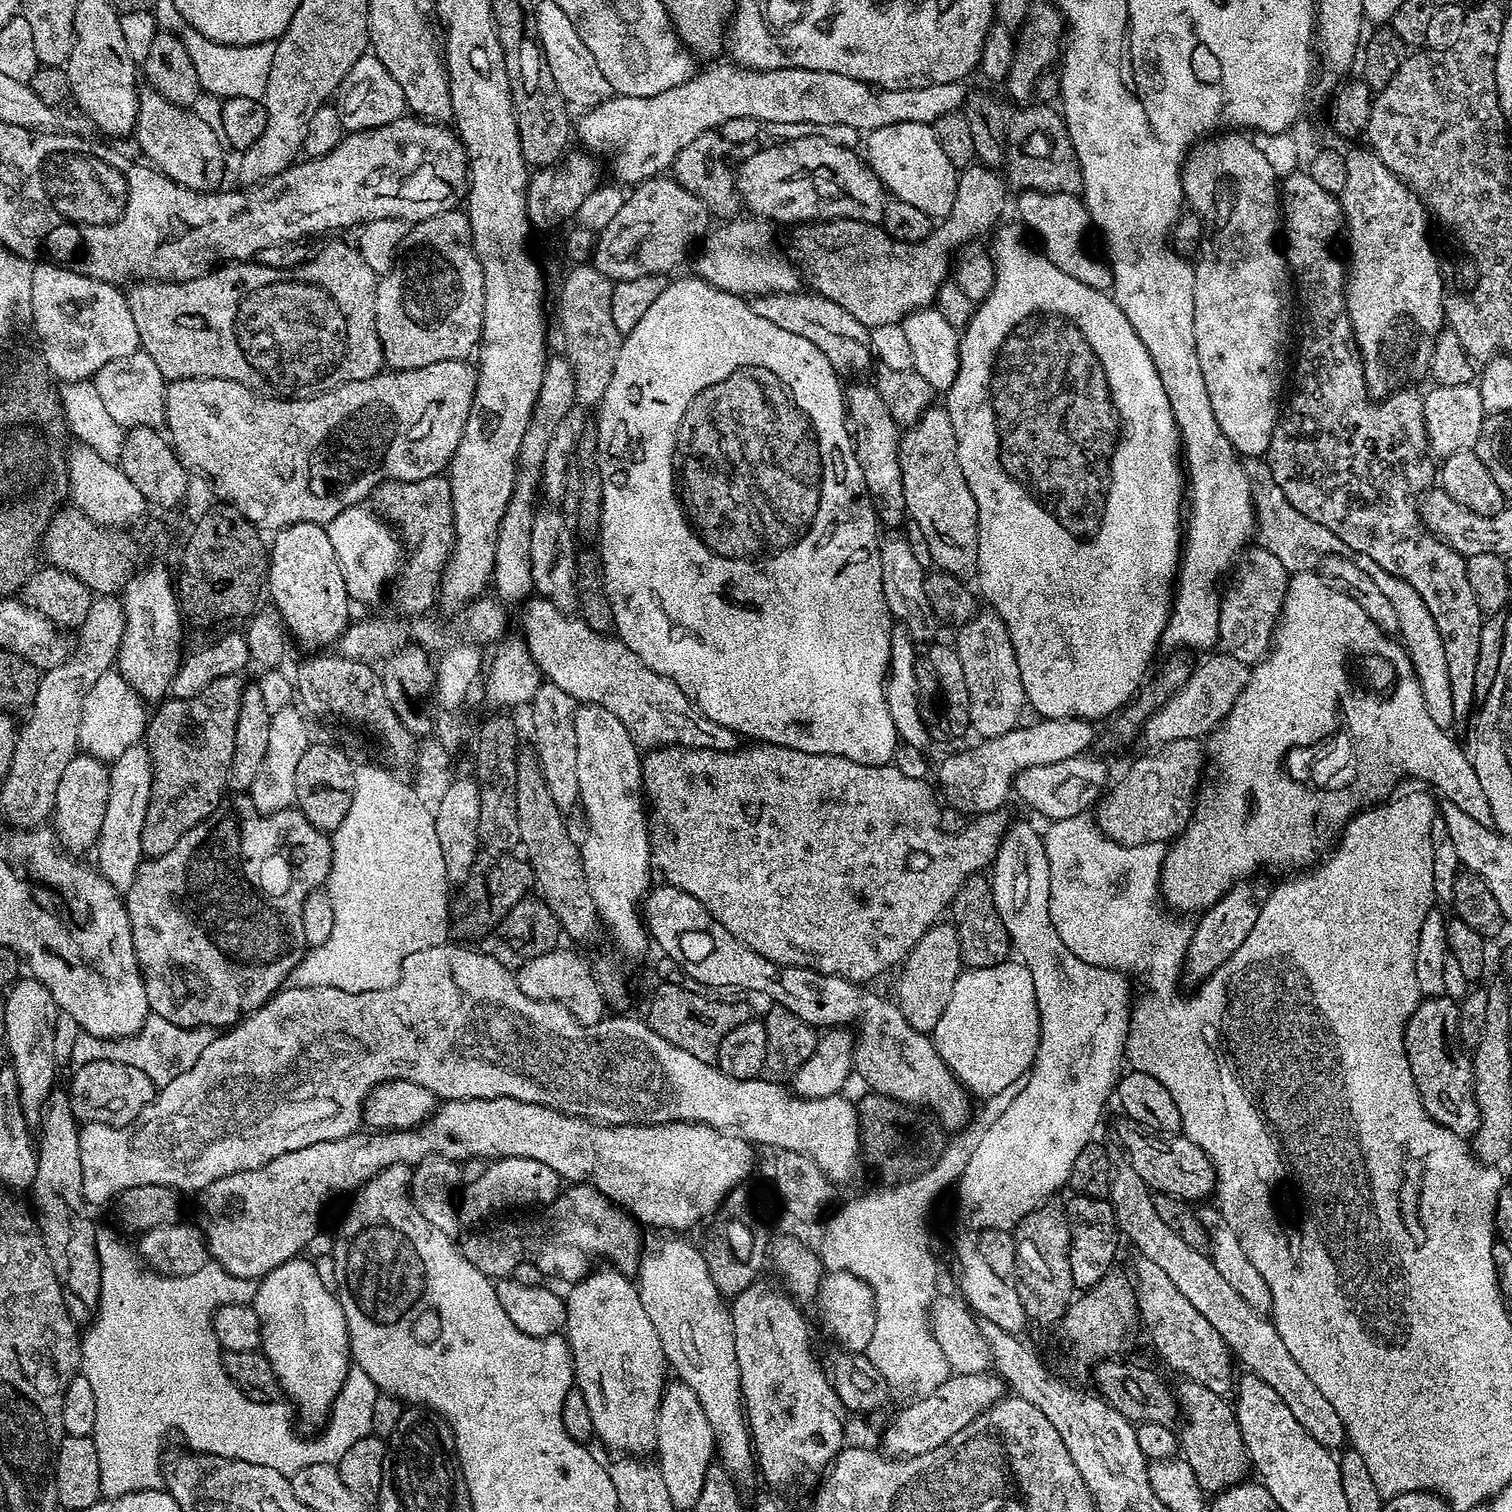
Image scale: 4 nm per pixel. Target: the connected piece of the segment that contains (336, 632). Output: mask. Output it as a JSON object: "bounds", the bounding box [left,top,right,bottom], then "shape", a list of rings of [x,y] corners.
{"bounds":[266,522,350,650],"shape":[[[298,522],[281,528],[270,540],[266,592],[272,595],[271,603],[280,611],[285,629],[293,637],[297,636],[304,644],[313,644],[316,650],[324,650],[327,644],[335,645],[350,623],[348,604],[350,597],[342,570],[338,567],[338,558],[334,555],[334,545],[330,543],[327,527],[314,522]]]}

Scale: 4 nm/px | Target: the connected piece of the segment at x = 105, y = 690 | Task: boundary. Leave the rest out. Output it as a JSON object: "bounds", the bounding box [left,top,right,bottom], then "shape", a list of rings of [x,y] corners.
{"bounds":[79,671,146,762],"shape":[[[119,671],[103,672],[84,696],[79,747],[85,753],[105,762],[116,760],[122,750],[141,743],[146,736],[145,701],[124,681]]]}

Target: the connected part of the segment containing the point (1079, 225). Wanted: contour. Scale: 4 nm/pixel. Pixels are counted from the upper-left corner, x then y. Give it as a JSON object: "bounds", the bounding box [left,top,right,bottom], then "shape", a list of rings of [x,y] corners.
{"bounds":[1016,190,1112,292],"shape":[[[1024,190],[1019,193],[1020,196],[1016,200],[1016,212],[1024,219],[1023,227],[1029,233],[1040,239],[1038,243],[1039,251],[1044,253],[1046,259],[1054,262],[1054,266],[1058,266],[1058,270],[1062,270],[1062,274],[1070,274],[1070,278],[1078,278],[1078,282],[1086,282],[1086,286],[1090,286],[1099,292],[1108,292],[1112,287],[1112,270],[1108,267],[1107,259],[1095,256],[1092,252],[1084,249],[1084,243],[1088,240],[1088,228],[1093,227],[1093,222],[1088,217],[1088,209],[1084,207],[1079,195],[1071,196],[1065,192],[1034,192]]]}

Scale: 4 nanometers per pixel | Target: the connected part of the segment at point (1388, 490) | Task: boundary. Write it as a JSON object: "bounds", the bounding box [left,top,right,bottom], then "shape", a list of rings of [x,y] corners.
{"bounds":[1266,170,1486,720],"shape":[[[1297,170],[1283,177],[1280,207],[1282,251],[1298,293],[1298,304],[1300,300],[1300,308],[1304,311],[1304,321],[1298,324],[1300,353],[1294,356],[1296,389],[1288,404],[1286,400],[1286,407],[1272,431],[1266,453],[1267,466],[1274,482],[1282,488],[1282,493],[1295,510],[1330,530],[1344,548],[1349,548],[1349,553],[1374,558],[1382,570],[1410,582],[1410,586],[1418,590],[1442,638],[1440,650],[1445,654],[1442,671],[1448,679],[1452,716],[1456,720],[1464,720],[1471,714],[1472,704],[1477,703],[1474,677],[1486,616],[1474,598],[1470,578],[1466,578],[1467,559],[1432,535],[1420,519],[1417,497],[1434,480],[1434,460],[1430,455],[1424,421],[1424,397],[1416,390],[1401,390],[1377,402],[1368,391],[1364,381],[1364,364],[1356,350],[1356,337],[1352,335],[1352,323],[1346,306],[1346,264],[1341,257],[1340,260],[1336,257],[1336,248],[1332,245],[1332,239],[1339,232],[1341,235],[1345,227],[1344,211],[1340,209],[1338,197],[1322,190],[1322,186],[1318,186],[1318,182],[1314,182],[1307,171]]]}

